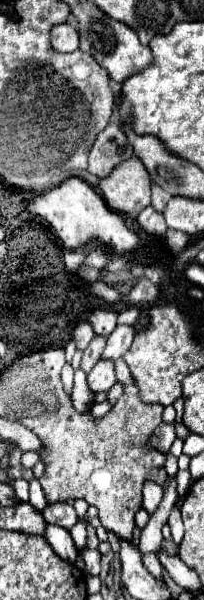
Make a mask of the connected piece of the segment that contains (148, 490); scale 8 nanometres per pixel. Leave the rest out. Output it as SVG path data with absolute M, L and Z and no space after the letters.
M147 483L147 485L143 487L143 509L145 509L149 515L157 511L161 499L163 499L163 487L161 487L161 485Z

